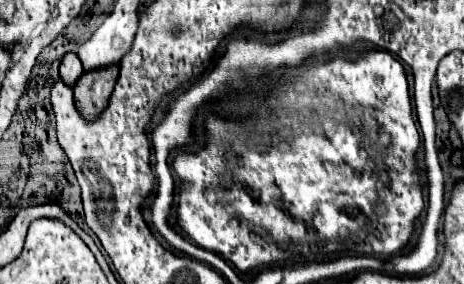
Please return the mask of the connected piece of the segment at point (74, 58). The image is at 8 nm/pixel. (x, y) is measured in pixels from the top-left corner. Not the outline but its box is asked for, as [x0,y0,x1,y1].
[59,52,83,84]

